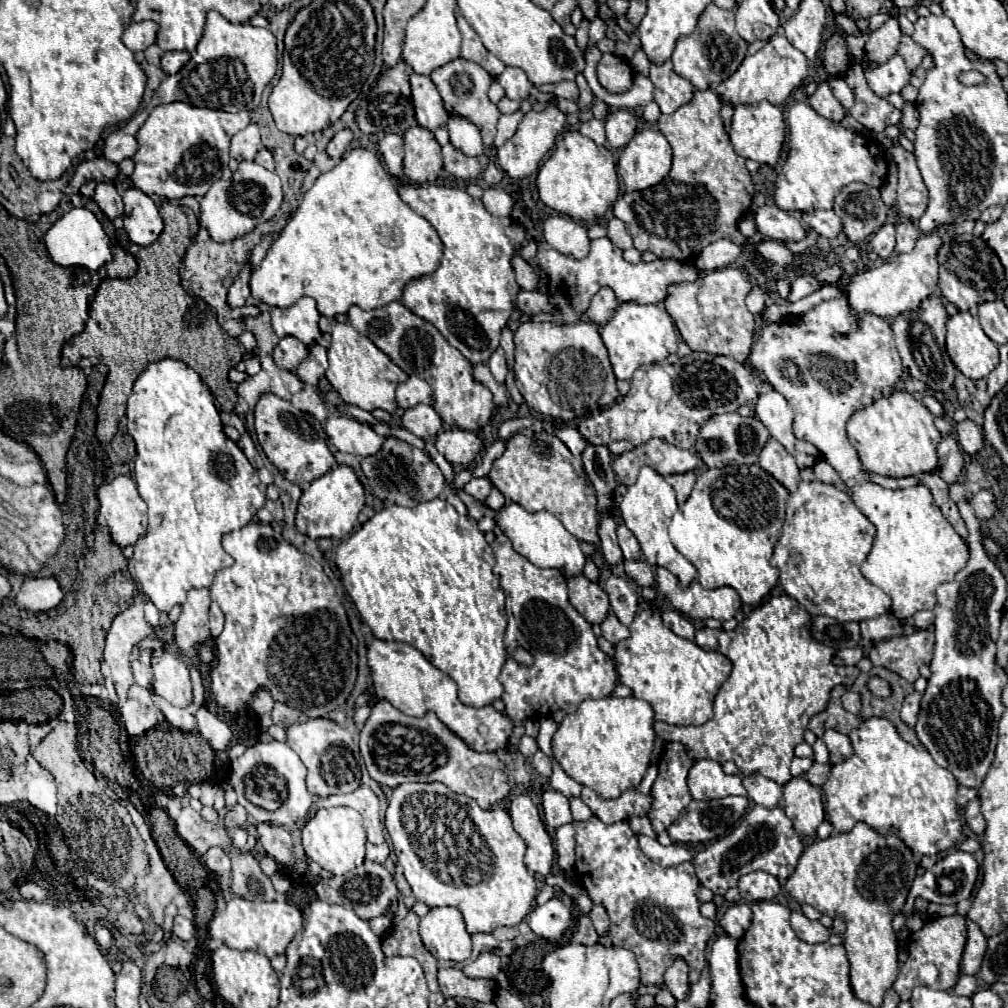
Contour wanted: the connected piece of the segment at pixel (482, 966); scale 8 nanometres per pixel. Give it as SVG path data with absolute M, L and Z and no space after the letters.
M480 953L476 961L464 967L464 973L472 979L496 979L500 973L500 957L494 953Z

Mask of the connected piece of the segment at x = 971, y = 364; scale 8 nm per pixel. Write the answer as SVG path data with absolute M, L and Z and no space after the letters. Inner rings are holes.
M958 311L946 323L946 351L968 379L984 379L998 365L998 345L982 331L978 319Z

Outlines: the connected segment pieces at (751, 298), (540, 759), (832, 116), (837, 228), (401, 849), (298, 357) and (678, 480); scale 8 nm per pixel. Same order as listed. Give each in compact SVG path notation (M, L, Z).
M756 285L756 287L750 291L750 295L746 297L746 305L748 305L750 313L758 317L758 315L762 313L764 305L766 305L766 299L768 299L768 291L766 291L766 287Z
M538 751L538 753L532 757L532 765L534 765L534 769L536 769L540 775L544 775L546 779L552 777L552 761L550 761L542 751Z
M822 81L822 83L818 85L816 93L814 93L812 97L808 97L808 103L810 103L810 107L812 107L818 115L822 115L822 117L826 117L826 119L830 119L830 121L836 121L836 123L846 115L846 109L844 109L844 107L838 103L838 99L834 97L834 93L832 93L828 81Z
M812 211L802 215L802 223L824 237L836 237L842 231L842 221L834 211Z
M402 783L394 789L388 801L386 829L416 899L428 907L458 907L470 935L492 933L496 927L514 927L530 913L538 885L522 861L526 843L514 831L510 813L506 809L482 809L478 803L474 803L474 799L458 795L442 783Z
M284 337L274 349L274 361L284 371L294 371L298 363L308 355L308 347L296 337Z
M692 471L688 473L680 473L680 475L666 475L664 477L676 491L676 498L678 505L684 504L692 487L694 487L694 481L696 481L696 475Z

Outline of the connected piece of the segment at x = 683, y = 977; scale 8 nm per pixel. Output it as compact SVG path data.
M678 959L664 975L666 989L676 997L676 1001L684 1001L690 995L690 981L688 981L688 965Z

